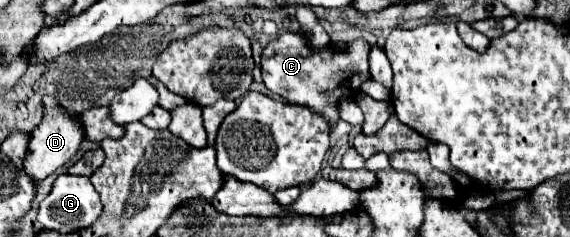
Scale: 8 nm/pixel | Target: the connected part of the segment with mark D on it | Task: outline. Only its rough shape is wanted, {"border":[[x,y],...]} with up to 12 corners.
{"border":[[44,97],[24,173],[38,185],[64,167],[84,135],[76,115]]}

